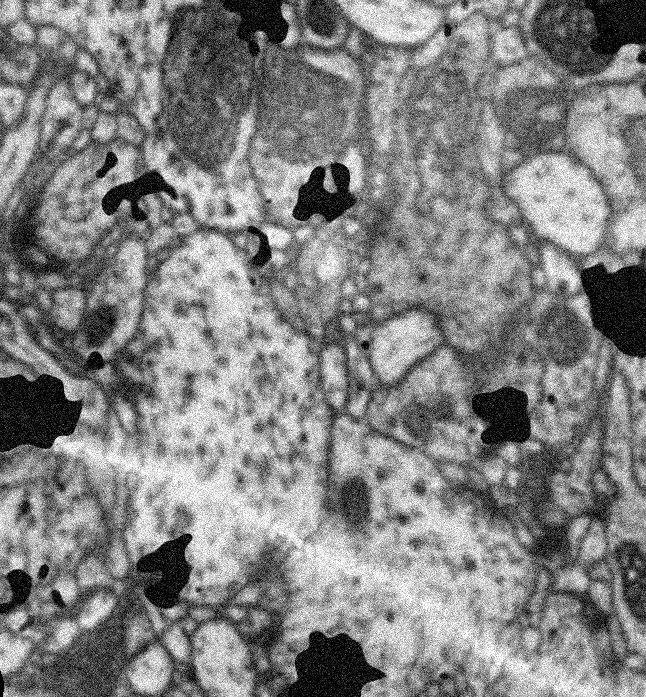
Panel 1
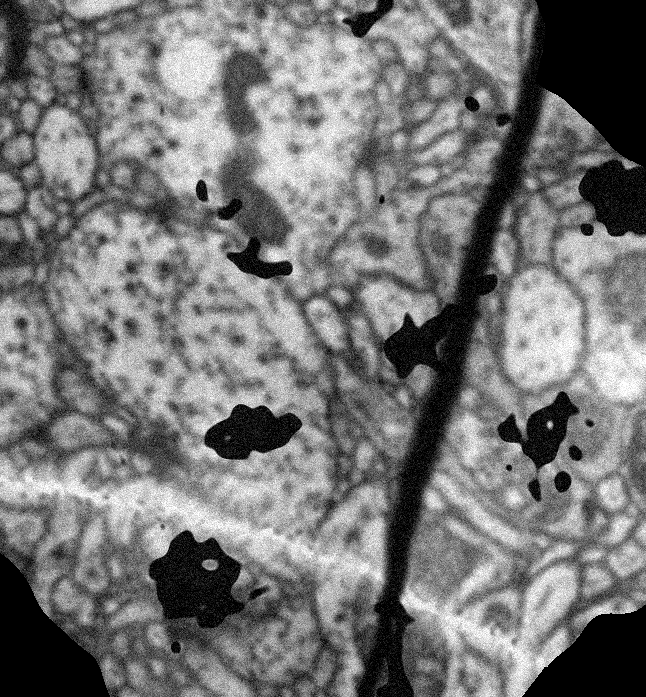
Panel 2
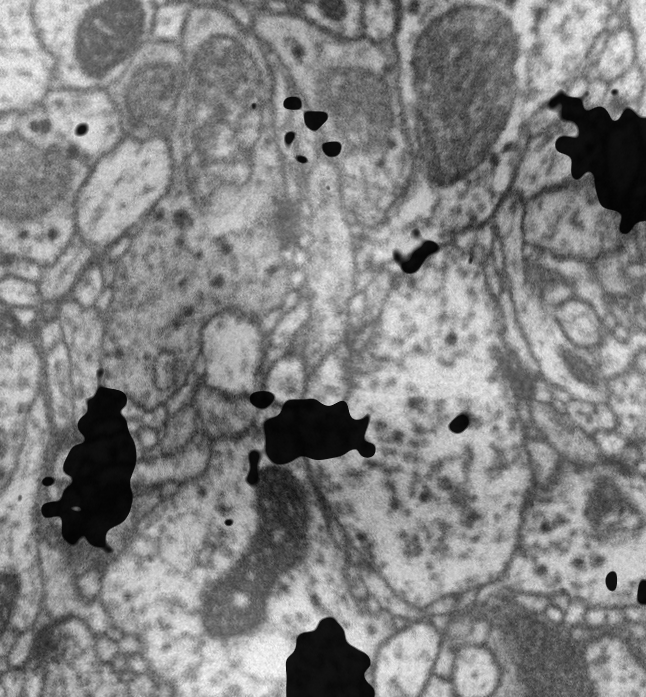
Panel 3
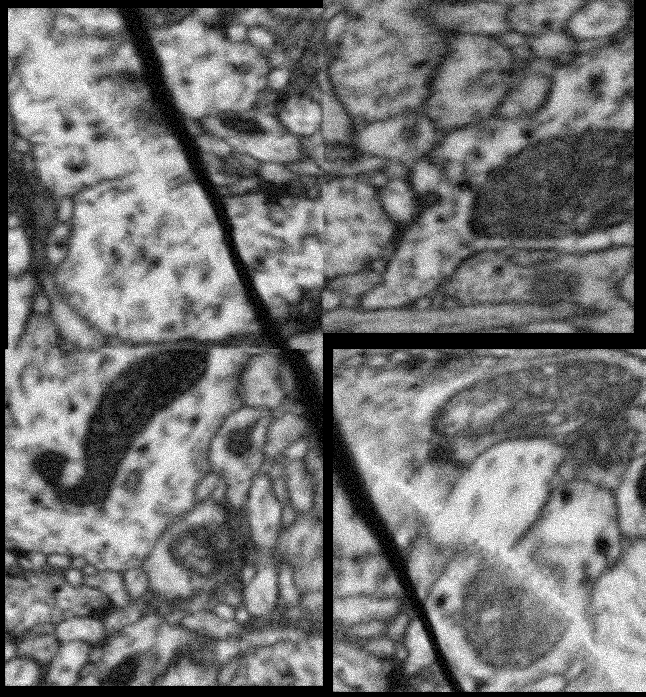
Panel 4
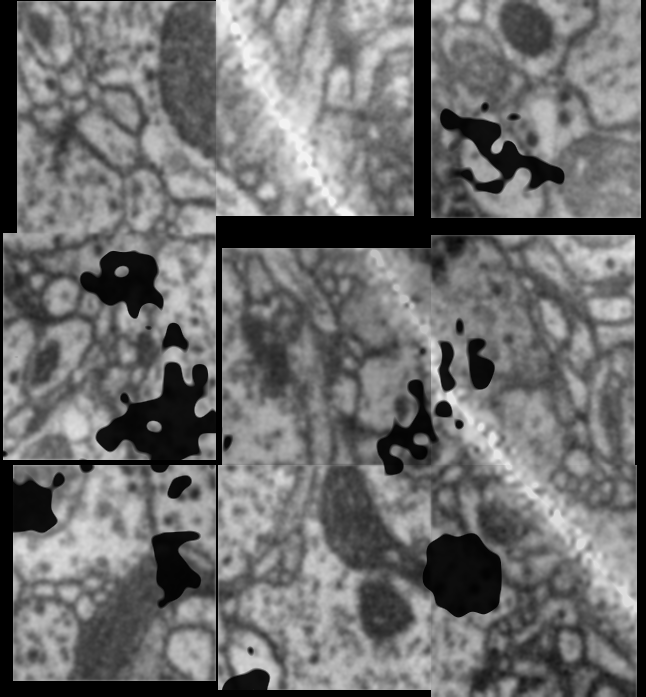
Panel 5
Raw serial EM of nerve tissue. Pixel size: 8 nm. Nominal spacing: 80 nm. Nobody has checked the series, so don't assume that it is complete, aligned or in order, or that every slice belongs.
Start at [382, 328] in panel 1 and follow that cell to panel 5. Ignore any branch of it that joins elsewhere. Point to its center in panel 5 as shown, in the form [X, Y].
[388, 386]

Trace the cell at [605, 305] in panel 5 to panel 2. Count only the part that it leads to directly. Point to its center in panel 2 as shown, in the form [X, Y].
[572, 190]

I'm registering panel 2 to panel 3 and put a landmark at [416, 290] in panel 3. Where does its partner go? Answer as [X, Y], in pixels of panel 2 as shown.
[319, 466]

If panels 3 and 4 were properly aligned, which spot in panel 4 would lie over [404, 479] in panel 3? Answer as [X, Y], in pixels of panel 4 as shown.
[190, 258]

